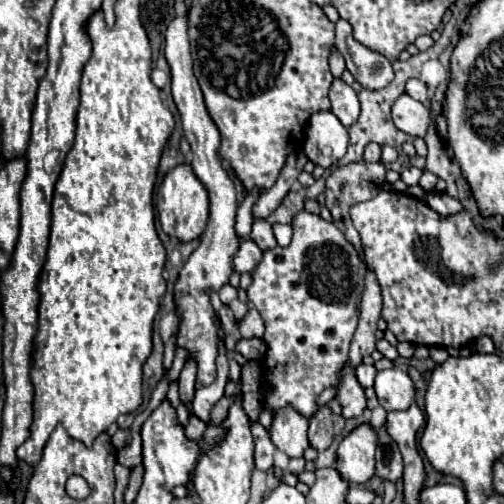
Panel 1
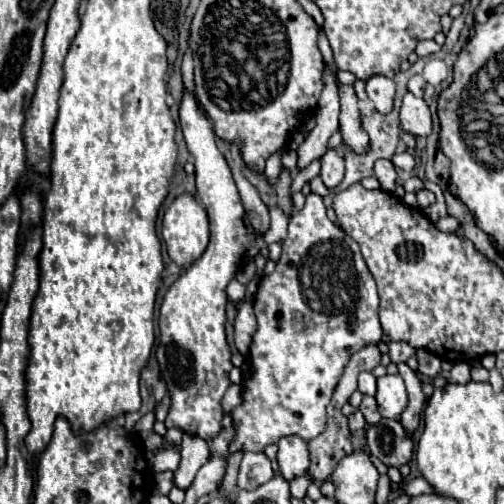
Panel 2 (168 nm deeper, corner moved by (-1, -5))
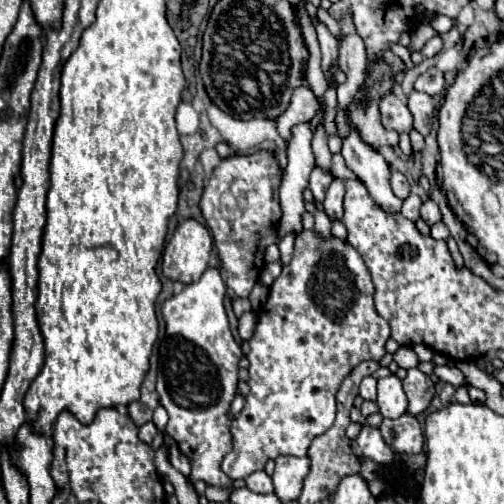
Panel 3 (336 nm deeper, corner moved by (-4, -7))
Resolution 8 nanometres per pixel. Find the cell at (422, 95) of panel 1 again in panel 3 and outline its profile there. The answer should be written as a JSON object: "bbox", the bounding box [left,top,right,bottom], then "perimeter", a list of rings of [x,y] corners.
{"bbox":[414,68,444,96],"perimeter":[[[430,68],[430,70],[424,72],[422,76],[418,76],[414,88],[416,88],[418,92],[426,92],[426,94],[430,94],[430,96],[442,94],[442,90],[444,90],[444,76],[442,76],[436,68]]]}

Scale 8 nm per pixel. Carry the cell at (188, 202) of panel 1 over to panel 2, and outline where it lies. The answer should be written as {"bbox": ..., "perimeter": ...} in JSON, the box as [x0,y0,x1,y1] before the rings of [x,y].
{"bbox":[163,194,209,266],"perimeter":[[[189,194],[179,196],[163,216],[163,240],[169,258],[179,266],[191,266],[209,244],[209,222],[203,206]]]}

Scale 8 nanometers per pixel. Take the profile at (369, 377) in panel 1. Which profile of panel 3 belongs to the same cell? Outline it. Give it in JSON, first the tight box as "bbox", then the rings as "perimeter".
{"bbox":[360,376,376,400],"perimeter":[[[366,376],[360,384],[360,396],[364,400],[376,400],[376,378],[374,376]]]}

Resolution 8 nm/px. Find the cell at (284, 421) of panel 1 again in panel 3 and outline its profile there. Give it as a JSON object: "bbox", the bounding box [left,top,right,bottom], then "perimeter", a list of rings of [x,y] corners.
{"bbox":[272,456,310,502],"perimeter":[[[278,456],[276,468],[272,474],[274,492],[282,502],[296,500],[302,492],[302,482],[310,470],[310,458],[298,456]]]}

